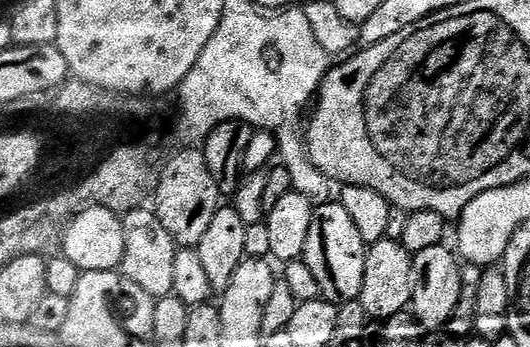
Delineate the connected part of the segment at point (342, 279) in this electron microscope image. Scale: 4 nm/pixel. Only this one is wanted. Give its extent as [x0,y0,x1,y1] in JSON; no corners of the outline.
[302,202,368,305]

